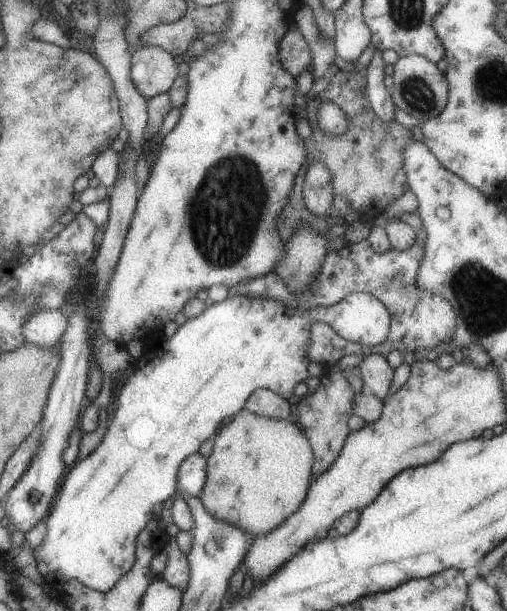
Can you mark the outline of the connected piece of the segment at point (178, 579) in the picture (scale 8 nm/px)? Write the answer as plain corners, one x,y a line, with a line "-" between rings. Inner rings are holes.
171,536
167,539
165,548
168,553
168,562
161,578
184,593
190,586
190,565
186,553
181,551
176,538

